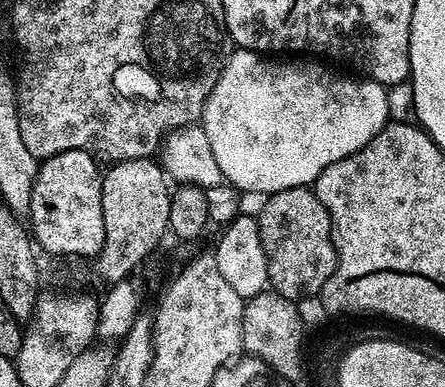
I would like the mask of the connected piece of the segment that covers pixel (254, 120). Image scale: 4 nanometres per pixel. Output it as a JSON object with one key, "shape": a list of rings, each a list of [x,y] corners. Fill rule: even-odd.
{"shape":[[[238,48],[227,58],[214,85],[211,88],[209,85],[205,93],[200,117],[200,127],[225,183],[242,194],[269,194],[313,185],[318,175],[332,166],[332,162],[348,158],[386,127],[391,119],[387,85],[353,75],[337,76],[325,66],[330,67],[314,58],[271,58],[249,48]]]}

